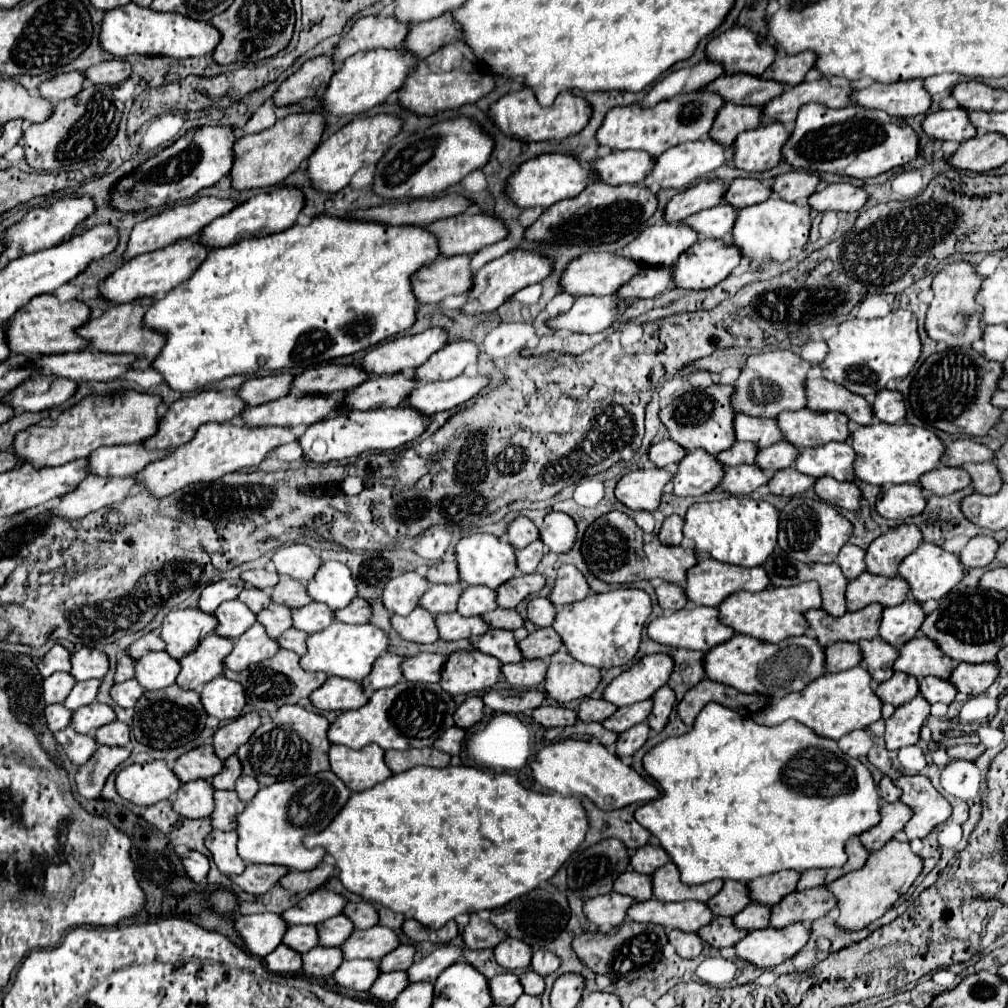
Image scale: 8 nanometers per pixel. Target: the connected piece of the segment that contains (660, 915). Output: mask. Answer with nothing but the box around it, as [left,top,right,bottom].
[627,899,713,931]

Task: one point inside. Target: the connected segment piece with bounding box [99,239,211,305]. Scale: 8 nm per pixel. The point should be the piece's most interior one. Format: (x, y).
(152, 274)

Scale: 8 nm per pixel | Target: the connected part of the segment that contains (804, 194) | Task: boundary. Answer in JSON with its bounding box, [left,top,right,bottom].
[771,171,821,203]

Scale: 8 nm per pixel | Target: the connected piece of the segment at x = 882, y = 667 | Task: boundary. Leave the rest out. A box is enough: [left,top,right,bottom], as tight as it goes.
[859,637,899,683]

